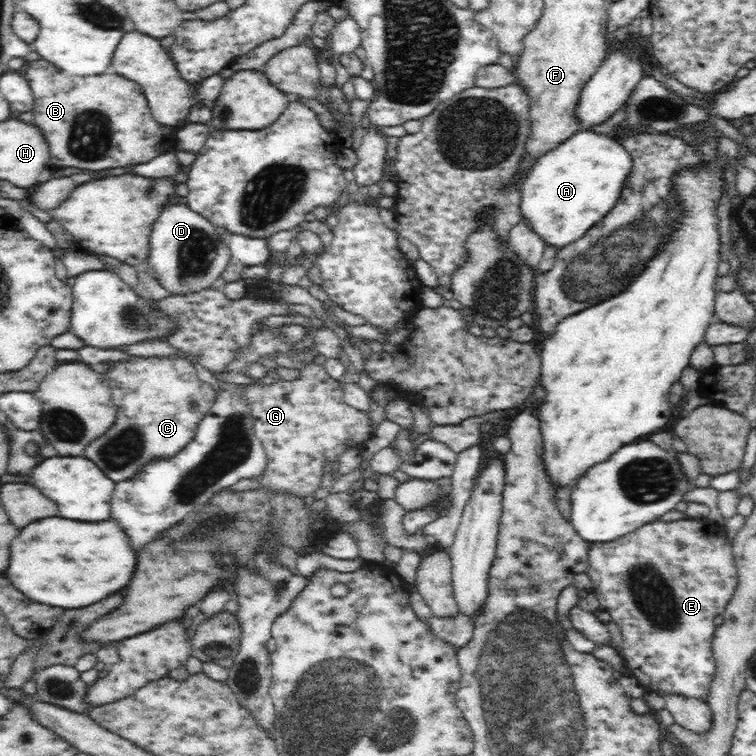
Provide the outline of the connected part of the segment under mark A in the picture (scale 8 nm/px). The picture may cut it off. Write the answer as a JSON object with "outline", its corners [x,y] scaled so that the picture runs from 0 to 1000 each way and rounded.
{"outline":[[[762,175],[708,214],[688,251],[688,284],[724,325],[746,328],[770,315],[815,272],[836,228],[836,209],[812,179]]]}

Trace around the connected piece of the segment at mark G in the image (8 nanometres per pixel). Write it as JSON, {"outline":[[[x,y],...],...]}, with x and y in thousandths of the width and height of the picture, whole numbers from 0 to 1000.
{"outline":[[[415,475],[390,483],[393,489],[397,489],[397,495],[392,500],[370,503],[362,508],[349,508],[344,513],[339,513],[339,511],[320,513],[320,529],[333,549],[337,575],[348,587],[354,611],[352,611],[347,630],[315,636],[311,642],[300,646],[303,651],[345,649],[347,643],[354,643],[349,648],[392,651],[392,653],[386,653],[386,657],[393,657],[394,661],[402,656],[410,656],[413,651],[421,648],[421,643],[426,643],[429,614],[444,611],[450,606],[450,601],[455,601],[458,595],[468,593],[468,590],[476,590],[479,585],[492,579],[495,566],[489,561],[489,550],[484,548],[484,544],[474,542],[455,529],[452,505],[434,496],[434,491],[426,483],[426,475]]]}

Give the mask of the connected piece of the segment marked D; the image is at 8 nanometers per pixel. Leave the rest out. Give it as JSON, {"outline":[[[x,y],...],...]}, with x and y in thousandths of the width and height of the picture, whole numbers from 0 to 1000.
{"outline":[[[221,270],[201,298],[200,333],[192,343],[229,390],[265,386],[296,360],[306,332],[291,323],[286,300],[247,270]]]}

